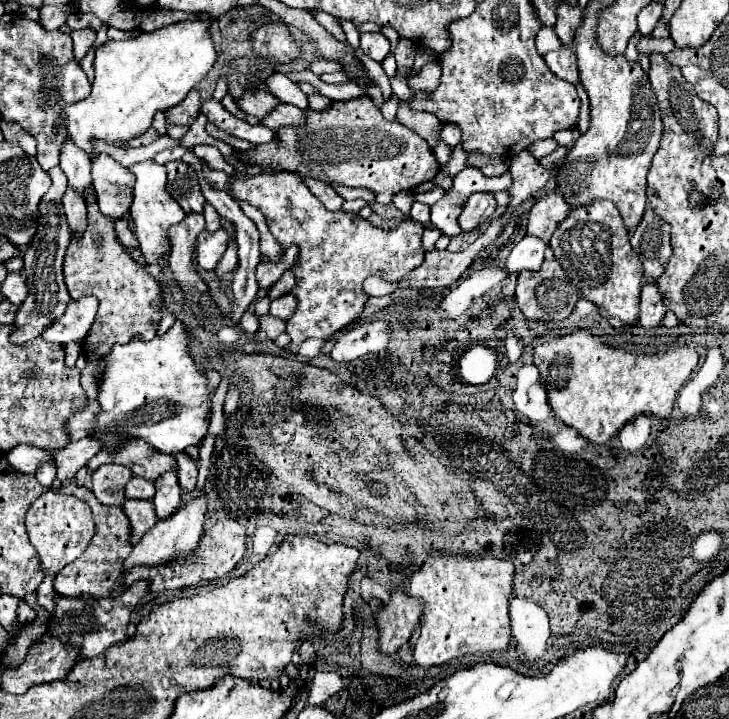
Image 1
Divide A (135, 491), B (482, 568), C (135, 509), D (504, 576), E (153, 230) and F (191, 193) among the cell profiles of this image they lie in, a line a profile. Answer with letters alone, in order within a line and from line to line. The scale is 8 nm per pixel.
A
B D
C
E
F

